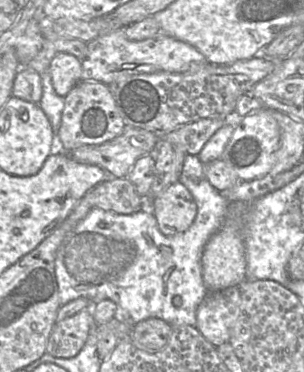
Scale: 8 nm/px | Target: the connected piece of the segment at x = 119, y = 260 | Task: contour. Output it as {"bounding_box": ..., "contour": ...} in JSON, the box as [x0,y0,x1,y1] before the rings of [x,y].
{"bounding_box":[55,123,235,327],"contour":[[[225,123],[220,129],[218,129],[213,136],[208,140],[208,142],[204,145],[201,152],[198,155],[189,155],[187,154],[184,161],[184,167],[180,176],[180,182],[189,190],[191,195],[193,196],[197,207],[197,216],[193,224],[189,227],[188,230],[181,234],[176,234],[174,236],[165,236],[158,228],[157,220],[154,214],[150,211],[138,211],[133,214],[118,214],[113,211],[106,211],[100,208],[92,208],[90,212],[86,215],[86,217],[81,220],[76,227],[71,230],[63,239],[60,244],[55,257],[55,275],[58,284],[58,293],[59,293],[59,301],[61,305],[65,305],[68,302],[80,298],[85,297],[92,302],[92,307],[90,311],[92,311],[95,303],[109,299],[116,303],[119,307],[120,311],[124,313],[126,318],[131,323],[137,323],[139,321],[148,319],[148,318],[160,318],[166,321],[168,324],[172,325],[190,325],[196,327],[196,310],[205,297],[207,293],[207,289],[204,285],[203,277],[202,277],[202,265],[201,258],[203,254],[204,247],[208,240],[222,227],[228,212],[228,206],[230,202],[226,199],[220,191],[214,188],[210,182],[208,181],[205,174],[205,166],[213,160],[220,159],[223,155],[225,147],[230,140],[233,131],[235,129],[235,123]]]}

